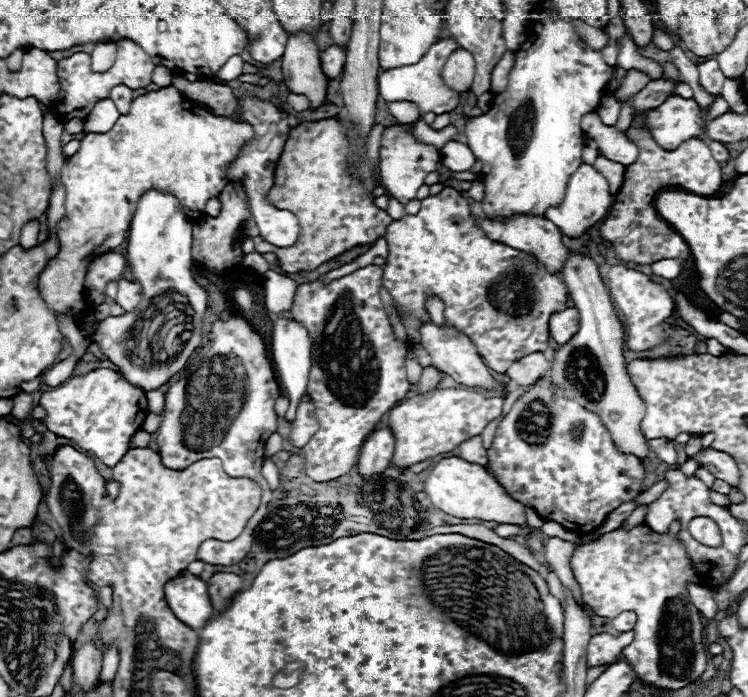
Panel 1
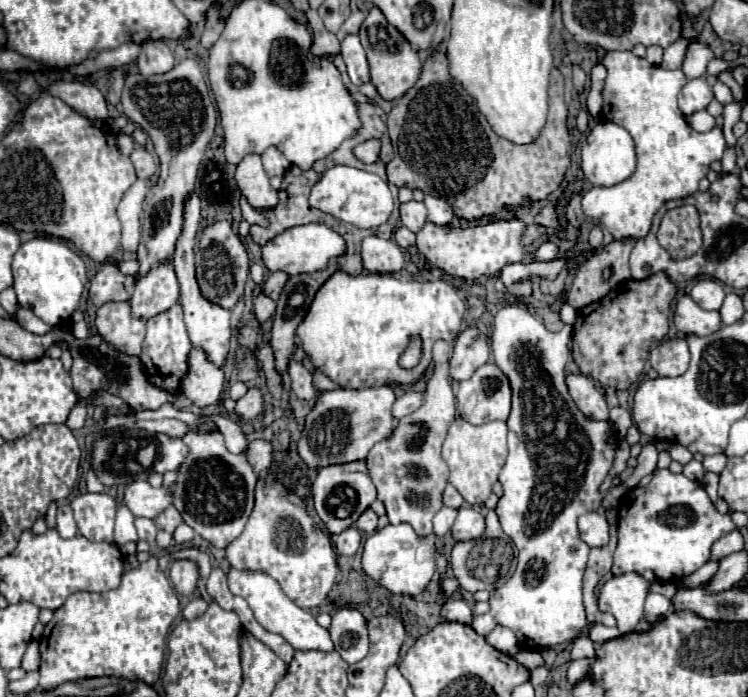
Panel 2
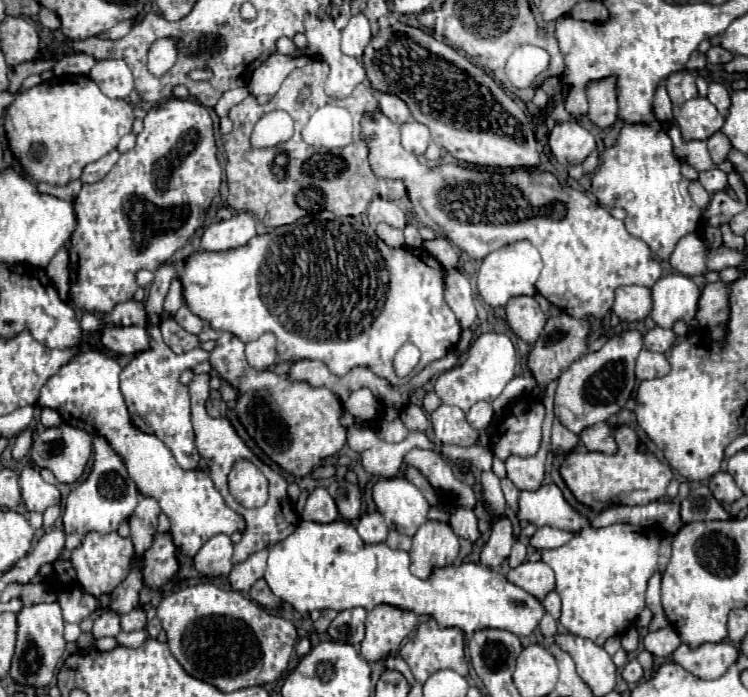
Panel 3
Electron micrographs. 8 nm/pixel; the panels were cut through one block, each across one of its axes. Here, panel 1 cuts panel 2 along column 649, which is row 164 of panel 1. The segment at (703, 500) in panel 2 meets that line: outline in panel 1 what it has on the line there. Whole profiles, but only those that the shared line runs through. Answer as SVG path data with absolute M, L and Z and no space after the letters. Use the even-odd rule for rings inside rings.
M542 10L542 18L536 22L533 34L514 56L506 90L494 98L492 108L484 116L468 118L464 124L468 148L484 162L480 172L486 184L482 208L488 216L508 216L512 212L544 216L548 206L558 206L562 202L568 178L582 164L586 134L580 128L580 120L584 114L598 108L612 70L614 68L604 62L600 50L596 52L580 40L572 22L552 20L552 14Z

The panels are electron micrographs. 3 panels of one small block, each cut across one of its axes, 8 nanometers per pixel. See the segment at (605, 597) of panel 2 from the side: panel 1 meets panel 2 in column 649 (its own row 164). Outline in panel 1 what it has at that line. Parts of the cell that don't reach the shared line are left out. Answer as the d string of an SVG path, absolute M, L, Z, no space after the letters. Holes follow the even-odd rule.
M580 164L578 170L568 180L562 204L556 208L548 208L546 218L550 222L554 222L570 238L578 238L588 228L592 228L598 220L602 220L608 214L608 210L612 208L612 204L614 204L614 196L608 190L608 180L592 164Z

